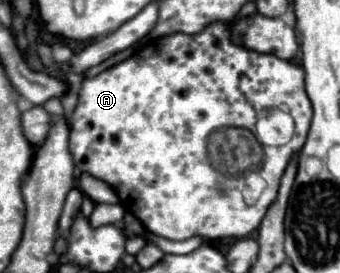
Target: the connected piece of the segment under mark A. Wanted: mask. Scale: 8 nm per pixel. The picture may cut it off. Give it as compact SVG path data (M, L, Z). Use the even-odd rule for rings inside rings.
M219 20L219 22L211 22L207 24L201 32L197 34L169 34L169 36L163 36L163 38L157 38L153 42L149 42L143 50L139 50L137 54L133 54L131 58L107 68L105 72L93 76L93 78L87 78L83 80L83 86L81 86L81 92L79 92L79 102L77 102L77 108L73 112L73 130L71 130L71 138L69 138L69 146L71 146L71 154L73 154L73 160L75 164L93 174L95 178L107 182L115 194L119 196L119 202L121 206L131 212L143 226L145 230L149 230L151 234L157 234L161 238L167 238L167 240L187 240L187 238L193 238L193 236L201 236L205 242L209 244L215 244L215 246L229 246L233 244L235 240L241 240L245 236L249 236L251 232L255 232L269 206L275 202L277 198L277 190L279 190L279 182L281 182L281 176L287 168L287 164L291 162L293 156L297 156L307 140L307 134L309 134L309 124L311 124L311 114L313 114L313 106L311 106L311 100L305 92L305 84L303 84L303 78L305 78L305 72L301 66L297 64L291 64L287 60L281 60L273 54L255 54L255 50L243 50L243 46L239 46L237 42L231 42L231 30L227 30L227 26L231 26L233 20ZM265 110L281 110L281 112L287 112L293 116L295 120L295 132L291 136L291 140L283 146L265 146L265 160L263 160L263 166L261 166L261 176L267 180L267 188L263 190L263 194L259 196L259 202L253 204L253 206L247 206L243 202L243 196L241 196L241 186L243 186L243 178L241 176L225 176L221 174L219 170L215 170L207 158L207 138L211 134L211 124L231 124L231 126L241 126L241 128L249 128L253 130L255 128L255 122L259 120L259 116L265 112Z

